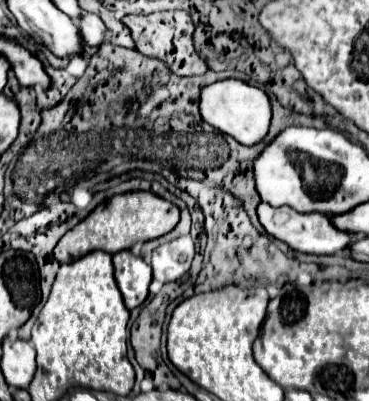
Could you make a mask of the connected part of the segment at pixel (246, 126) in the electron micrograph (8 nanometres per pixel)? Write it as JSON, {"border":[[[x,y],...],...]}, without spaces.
{"border":[[[224,79],[202,89],[200,115],[206,123],[210,123],[220,133],[234,137],[238,143],[246,147],[252,147],[268,135],[270,119],[272,119],[272,105],[270,105],[270,97],[262,89],[252,87],[238,79]]]}

